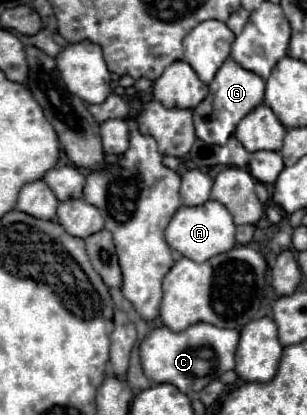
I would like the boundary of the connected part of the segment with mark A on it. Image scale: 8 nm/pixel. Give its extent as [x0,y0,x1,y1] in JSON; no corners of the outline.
[166,200,236,262]

